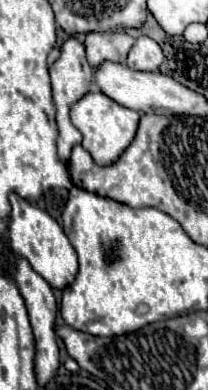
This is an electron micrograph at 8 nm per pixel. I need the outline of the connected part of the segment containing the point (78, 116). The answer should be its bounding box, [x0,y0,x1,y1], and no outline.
[71,89,141,165]

